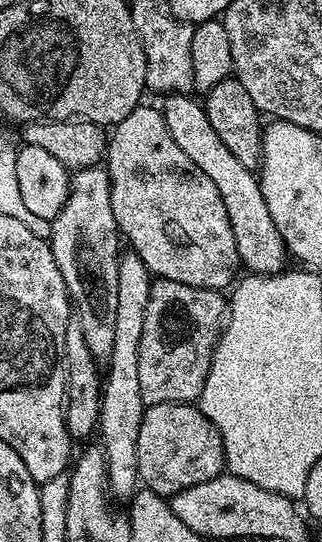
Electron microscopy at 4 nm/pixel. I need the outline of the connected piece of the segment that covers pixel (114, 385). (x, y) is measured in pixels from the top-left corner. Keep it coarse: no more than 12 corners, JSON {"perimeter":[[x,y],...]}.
{"perimeter":[[136,252],[117,266],[117,322],[97,440],[107,491],[141,484],[145,405],[137,354],[153,277]]}

